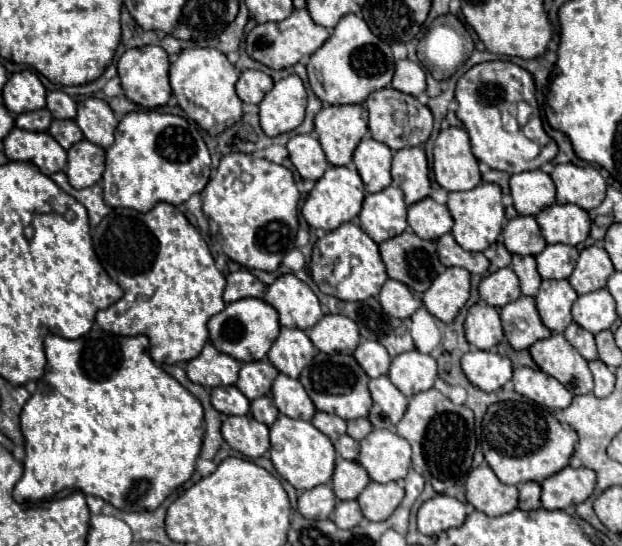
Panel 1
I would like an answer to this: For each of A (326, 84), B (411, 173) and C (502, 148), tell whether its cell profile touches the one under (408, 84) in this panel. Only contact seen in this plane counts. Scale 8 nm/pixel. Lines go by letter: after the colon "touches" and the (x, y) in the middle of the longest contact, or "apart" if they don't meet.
A: touches (393, 73)
B: apart
C: apart

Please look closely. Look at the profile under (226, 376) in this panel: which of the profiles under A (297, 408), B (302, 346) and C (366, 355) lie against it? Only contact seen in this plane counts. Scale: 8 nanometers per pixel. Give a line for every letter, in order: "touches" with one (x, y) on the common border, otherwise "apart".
A: apart
B: apart
C: apart

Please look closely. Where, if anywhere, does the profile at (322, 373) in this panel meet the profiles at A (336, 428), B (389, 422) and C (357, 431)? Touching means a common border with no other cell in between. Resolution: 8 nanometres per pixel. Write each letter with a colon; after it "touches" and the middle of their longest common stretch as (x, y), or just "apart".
A: touches (332, 413)
B: touches (370, 397)
C: touches (356, 417)

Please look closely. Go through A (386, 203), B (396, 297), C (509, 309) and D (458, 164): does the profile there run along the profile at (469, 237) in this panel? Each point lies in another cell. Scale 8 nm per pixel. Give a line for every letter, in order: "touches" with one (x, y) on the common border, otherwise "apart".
A: apart
B: apart
C: apart
D: touches (465, 190)

